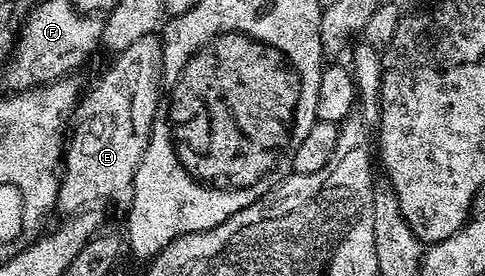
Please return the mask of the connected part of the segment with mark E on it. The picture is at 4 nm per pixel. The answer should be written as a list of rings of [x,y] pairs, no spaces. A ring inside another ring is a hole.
[[[153,34],[138,38],[124,52],[115,57],[116,60],[104,72],[104,77],[83,93],[82,99],[76,105],[74,119],[70,124],[70,135],[62,153],[62,171],[60,177],[60,192],[56,195],[59,211],[64,214],[75,214],[91,209],[99,200],[112,196],[129,187],[142,162],[142,154],[148,145],[150,130],[154,122],[156,107],[160,101],[160,71],[162,70],[161,37]]]

